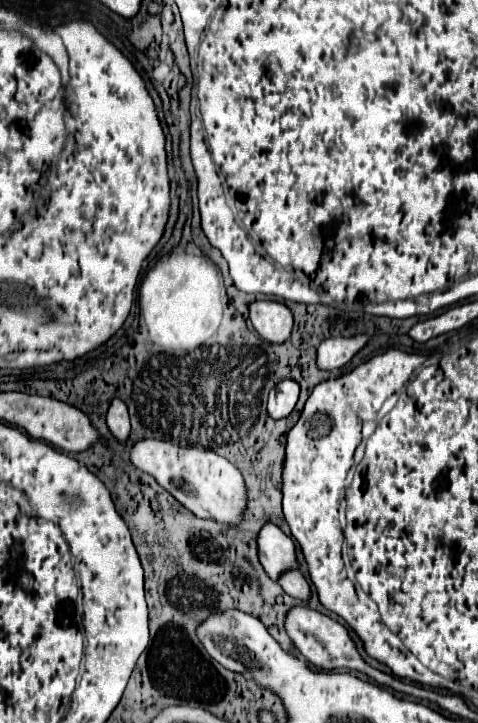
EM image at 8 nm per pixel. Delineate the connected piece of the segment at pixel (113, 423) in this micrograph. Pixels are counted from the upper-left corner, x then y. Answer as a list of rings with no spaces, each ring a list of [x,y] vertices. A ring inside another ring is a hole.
[[[117,398],[111,402],[111,408],[107,412],[107,426],[119,442],[127,442],[127,438],[131,434],[129,414],[127,414],[127,406]]]

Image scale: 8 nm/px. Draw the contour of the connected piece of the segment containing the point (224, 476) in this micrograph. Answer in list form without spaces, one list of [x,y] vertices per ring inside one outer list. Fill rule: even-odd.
[[[141,440],[131,448],[131,462],[151,474],[179,504],[203,520],[239,524],[247,510],[247,488],[241,472],[213,450],[181,448],[161,440]]]

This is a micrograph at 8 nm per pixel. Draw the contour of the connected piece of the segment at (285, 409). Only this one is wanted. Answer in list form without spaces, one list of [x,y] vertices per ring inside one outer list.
[[[283,380],[269,392],[269,416],[271,418],[285,418],[293,412],[299,398],[299,384],[295,380]]]

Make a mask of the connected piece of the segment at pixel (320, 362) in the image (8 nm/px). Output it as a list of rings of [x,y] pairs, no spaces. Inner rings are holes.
[[[357,334],[351,338],[329,338],[317,348],[317,366],[321,370],[333,370],[345,366],[365,344],[369,342],[367,334]]]

